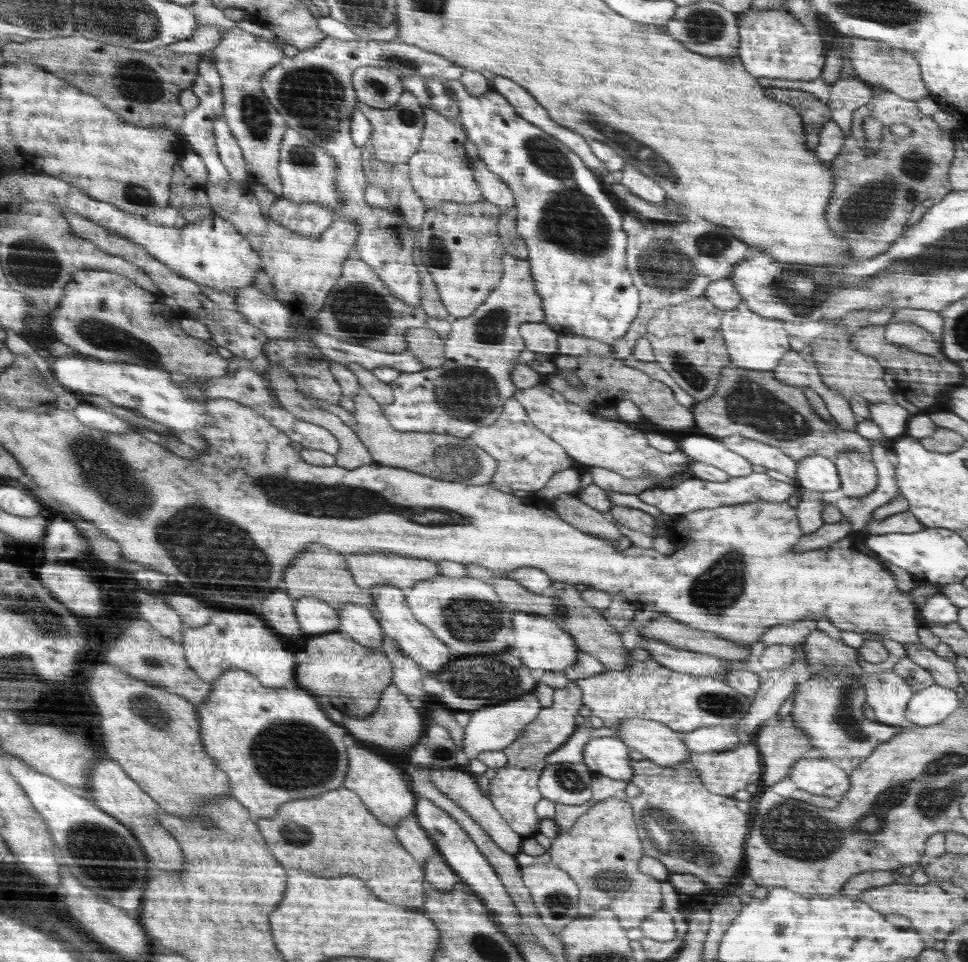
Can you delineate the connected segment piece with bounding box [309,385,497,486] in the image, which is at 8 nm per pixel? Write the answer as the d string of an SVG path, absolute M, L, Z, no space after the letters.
M360 385L354 399L354 413L349 413L340 405L316 401L316 399L309 401L312 405L339 416L365 444L374 464L414 471L416 474L431 476L432 479L464 483L468 486L488 485L492 481L497 460L483 448L470 443L471 437L461 439L444 433L398 432L384 416L382 406L378 405Z

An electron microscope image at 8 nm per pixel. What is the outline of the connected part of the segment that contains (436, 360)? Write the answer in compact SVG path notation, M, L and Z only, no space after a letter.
M426 326L407 333L409 350L424 369L439 368L446 364L446 340Z

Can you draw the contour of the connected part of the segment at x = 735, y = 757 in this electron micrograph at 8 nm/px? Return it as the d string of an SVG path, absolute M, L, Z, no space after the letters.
M748 738L744 739L743 743L736 745L732 750L709 753L691 752L689 761L699 771L699 777L703 781L703 785L712 794L732 797L738 790L744 790L748 784L756 782L760 776L763 776L762 766L760 766L761 754L758 754L758 751L756 745L750 743L750 738Z

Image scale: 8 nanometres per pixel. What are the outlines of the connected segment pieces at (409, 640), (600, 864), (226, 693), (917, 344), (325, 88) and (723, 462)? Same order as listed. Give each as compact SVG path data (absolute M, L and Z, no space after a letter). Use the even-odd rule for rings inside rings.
M376 585L370 589L371 594L375 597L375 606L378 607L377 619L384 636L393 638L408 658L415 660L433 675L438 674L454 659L447 643L440 639L430 627L424 626L424 623L415 618L403 589L392 585Z
M608 797L600 801L581 817L568 832L560 832L547 849L551 863L567 872L584 890L584 902L580 902L580 916L591 916L602 909L610 909L618 918L636 918L642 920L648 914L656 912L662 906L660 881L646 876L638 870L640 859L646 854L639 838L638 822L631 803L618 797Z
M230 669L224 673L219 680L213 682L215 685L214 693L207 698L203 705L198 705L199 715L202 718L202 735L203 741L206 742L207 751L219 762L225 771L230 775L232 797L236 798L238 802L242 802L244 806L248 806L248 810L252 810L251 814L255 819L274 818L276 810L280 804L290 802L290 800L305 799L310 797L318 797L318 794L331 792L331 790L339 789L342 781L348 772L348 758L346 758L346 746L342 742L342 738L346 736L346 730L342 728L342 724L334 724L318 706L318 702L314 700L312 693L302 688L300 684L293 684L282 688L271 689L265 687L263 683L255 677L242 669Z
M892 321L885 327L886 340L896 346L904 346L919 354L928 354L934 357L940 352L940 344L932 340L932 334L926 332L910 321Z
M326 37L312 48L304 49L292 57L284 58L274 65L262 80L264 94L275 109L285 118L291 130L307 137L308 142L318 143L338 162L336 185L342 191L343 205L335 210L336 218L343 214L355 218L362 229L359 230L358 244L355 248L358 259L368 263L379 275L392 293L410 303L421 306L421 276L414 260L415 232L398 211L369 206L364 200L365 174L362 169L361 148L354 143L351 135L351 116L360 103L354 90L350 90L350 74L361 66L396 68L396 74L420 74L420 76L439 78L442 81L458 80L465 68L450 62L438 53L428 52L402 41L368 41L362 38L340 40Z
M698 432L700 436L690 436L679 441L679 450L687 455L691 460L702 462L714 466L728 474L730 477L740 478L753 474L753 465L743 456L736 454L732 449L729 449L721 439L708 436Z

